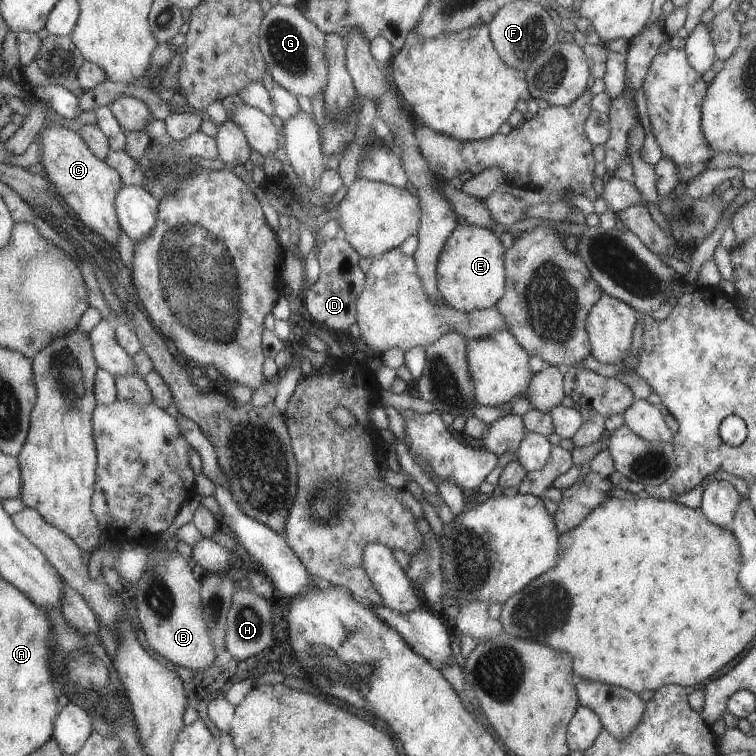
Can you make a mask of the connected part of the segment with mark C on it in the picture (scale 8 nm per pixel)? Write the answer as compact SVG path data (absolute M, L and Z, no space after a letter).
M49 123L49 129L45 130L40 141L49 180L89 231L100 235L109 245L116 246L120 226L114 209L114 198L123 185L120 176L85 144L78 131L67 130L54 123Z

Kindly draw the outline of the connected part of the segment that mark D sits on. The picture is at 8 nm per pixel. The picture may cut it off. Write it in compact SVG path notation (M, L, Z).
M340 236L319 244L317 248L319 275L311 286L307 286L304 299L305 310L317 325L345 333L349 325L355 322L355 301L362 291L365 278L365 273L359 268L358 259L355 249Z

